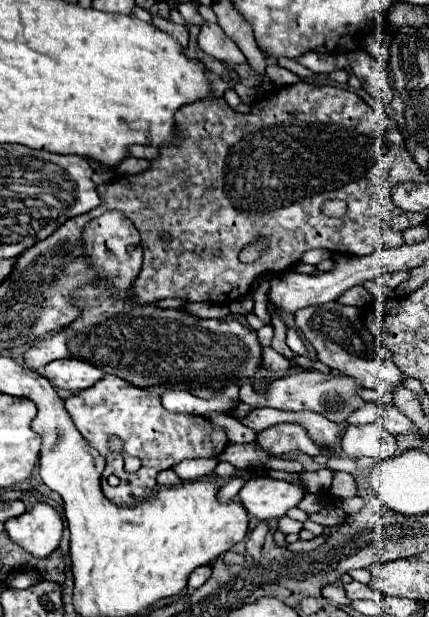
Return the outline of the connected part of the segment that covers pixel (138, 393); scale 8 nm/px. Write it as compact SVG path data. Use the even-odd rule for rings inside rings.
M105 376L101 382L97 382L97 386L69 396L65 400L65 408L85 440L107 460L101 474L101 490L105 498L119 506L137 504L145 492L157 486L155 478L161 470L169 470L187 458L217 458L229 444L221 426L203 420L203 416L167 412L161 406L157 388L137 388L117 376ZM111 434L121 436L125 440L127 454L141 460L139 472L127 474L123 470L123 456L107 448L107 438Z

